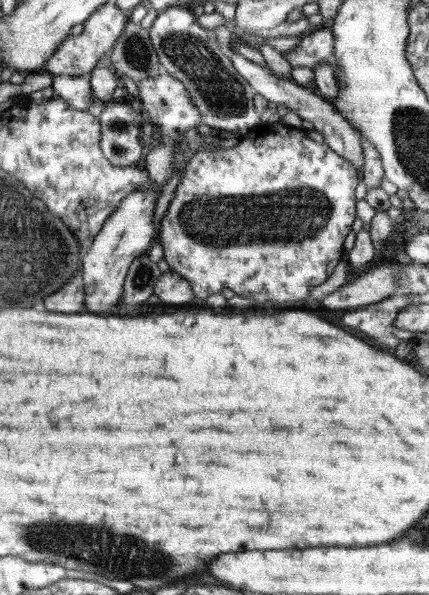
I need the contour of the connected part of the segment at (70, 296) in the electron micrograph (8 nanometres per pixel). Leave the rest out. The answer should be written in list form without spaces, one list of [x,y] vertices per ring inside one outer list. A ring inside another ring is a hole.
[[[82,267],[75,273],[75,277],[56,293],[43,299],[44,307],[50,312],[80,313],[86,311],[85,283],[83,282]]]

